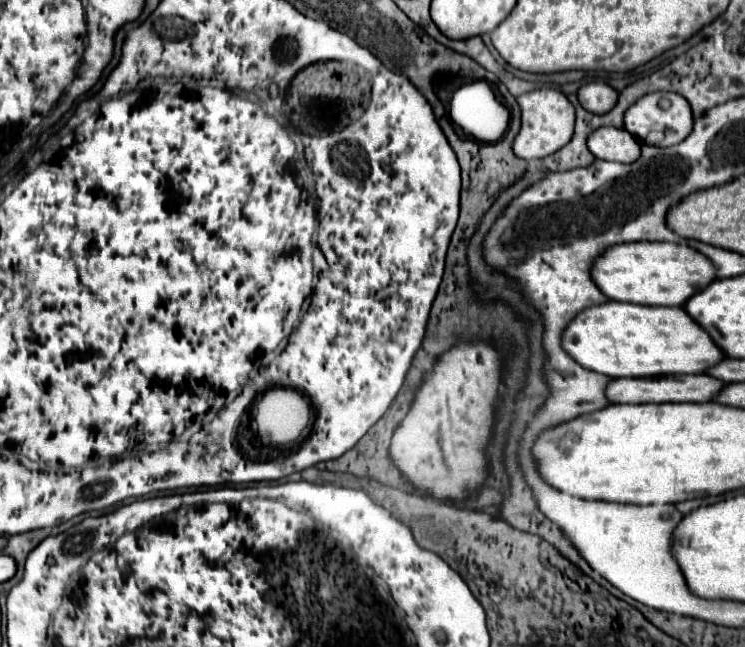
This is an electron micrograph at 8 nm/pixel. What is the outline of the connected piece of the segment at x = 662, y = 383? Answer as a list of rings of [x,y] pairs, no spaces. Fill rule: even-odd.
[[[709,374],[659,376],[659,378],[617,378],[607,386],[607,398],[615,404],[647,404],[647,402],[711,402],[725,384]]]

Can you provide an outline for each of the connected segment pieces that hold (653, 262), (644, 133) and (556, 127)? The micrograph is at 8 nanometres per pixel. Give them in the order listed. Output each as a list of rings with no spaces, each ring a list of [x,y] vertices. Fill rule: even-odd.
[[[631,242],[611,246],[605,256],[595,260],[593,280],[611,300],[647,306],[683,306],[687,298],[717,280],[717,268],[707,256],[687,244]]]
[[[655,92],[655,94],[647,94],[643,98],[639,98],[625,114],[625,128],[627,132],[631,132],[637,140],[641,140],[643,144],[651,144],[651,146],[675,146],[679,142],[683,142],[683,138],[687,138],[693,130],[693,114],[691,114],[691,106],[689,102],[675,94],[675,92]],[[667,96],[669,100],[669,108],[661,108],[661,98]]]
[[[535,90],[517,98],[521,106],[521,132],[515,138],[513,150],[523,160],[541,160],[543,156],[555,154],[561,150],[575,132],[575,108],[567,96],[559,90]]]

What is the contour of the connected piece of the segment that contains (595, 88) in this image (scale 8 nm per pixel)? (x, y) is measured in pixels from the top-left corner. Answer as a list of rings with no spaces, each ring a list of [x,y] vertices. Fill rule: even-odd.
[[[591,82],[581,86],[579,90],[579,102],[583,102],[583,108],[587,108],[593,114],[605,114],[611,108],[615,108],[619,92],[603,82]]]

